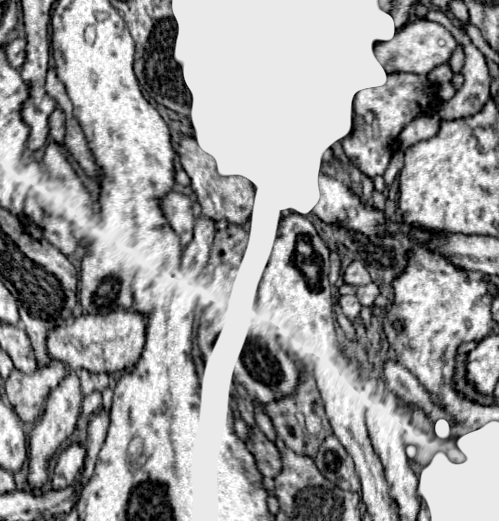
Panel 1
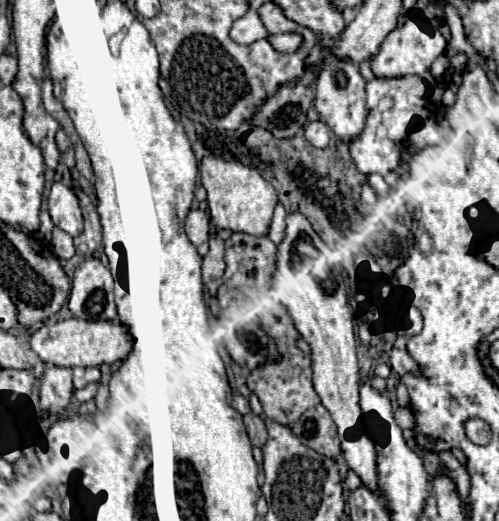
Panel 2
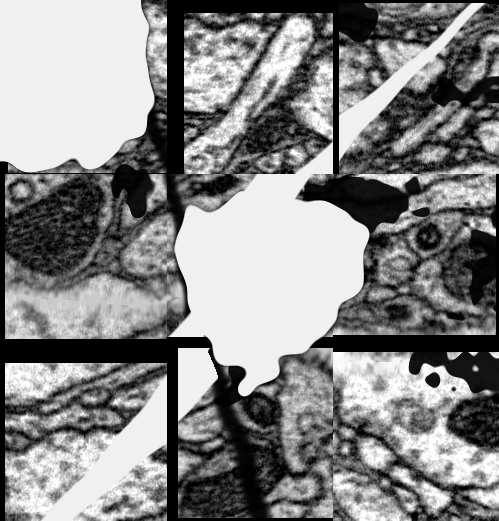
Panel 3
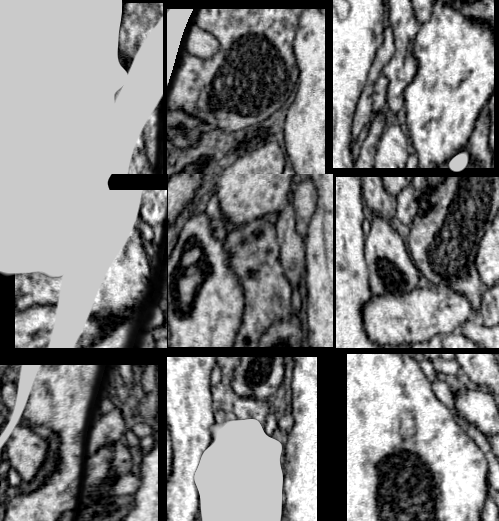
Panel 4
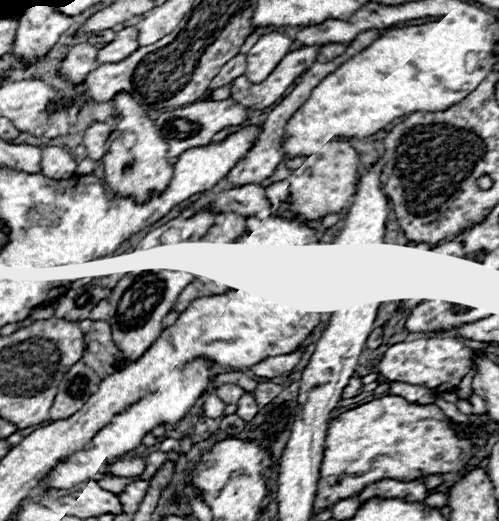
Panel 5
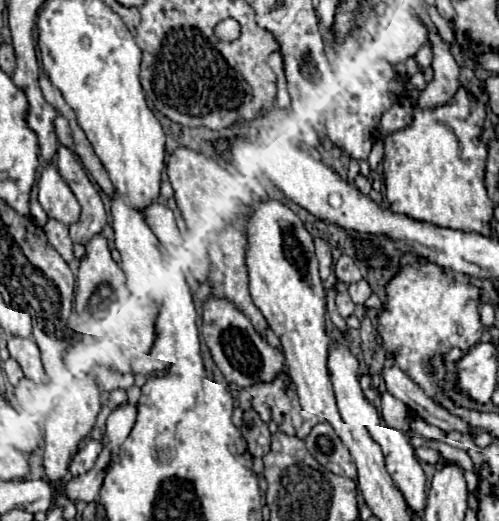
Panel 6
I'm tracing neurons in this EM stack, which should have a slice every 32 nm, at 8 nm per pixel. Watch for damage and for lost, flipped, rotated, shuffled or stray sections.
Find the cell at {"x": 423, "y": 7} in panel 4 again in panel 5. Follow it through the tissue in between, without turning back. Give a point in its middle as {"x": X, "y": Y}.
{"x": 391, "y": 0}

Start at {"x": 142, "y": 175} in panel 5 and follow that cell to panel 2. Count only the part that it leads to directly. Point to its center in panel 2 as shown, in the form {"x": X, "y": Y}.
{"x": 74, "y": 342}

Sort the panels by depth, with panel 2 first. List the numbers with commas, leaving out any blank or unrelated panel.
2, 4, 1, 6, 3, 5

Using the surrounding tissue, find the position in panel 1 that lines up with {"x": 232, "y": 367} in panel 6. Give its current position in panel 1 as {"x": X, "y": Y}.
{"x": 254, "y": 382}

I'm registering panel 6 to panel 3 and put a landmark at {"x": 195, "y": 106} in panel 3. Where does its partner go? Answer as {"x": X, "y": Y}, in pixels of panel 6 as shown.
{"x": 394, "y": 179}

